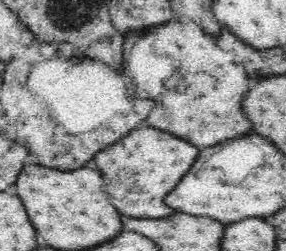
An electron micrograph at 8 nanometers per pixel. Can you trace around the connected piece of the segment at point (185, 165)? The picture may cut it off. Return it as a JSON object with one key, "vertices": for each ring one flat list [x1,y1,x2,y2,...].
{"vertices":[[140,126,116,144,100,150,92,162,104,176,104,192,110,194,110,202,118,208,128,206,128,210,118,210,120,214,137,219,163,219,178,213,164,204,164,197,186,176,196,156,198,150,192,144,170,136,168,132]]}

